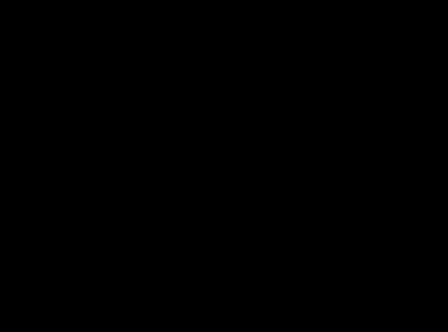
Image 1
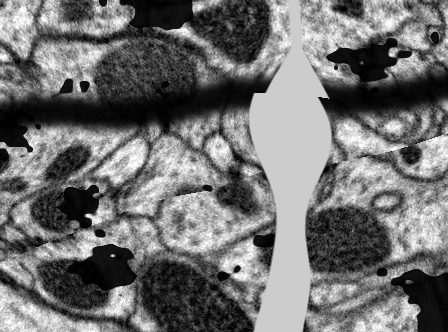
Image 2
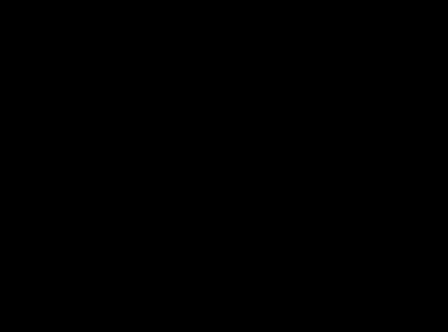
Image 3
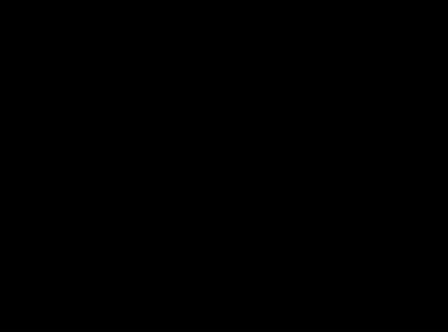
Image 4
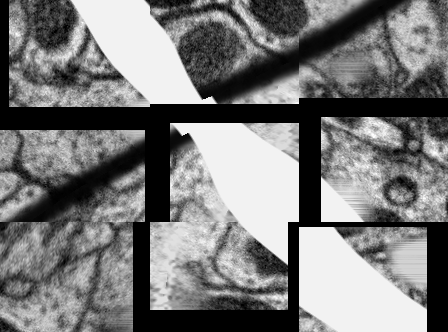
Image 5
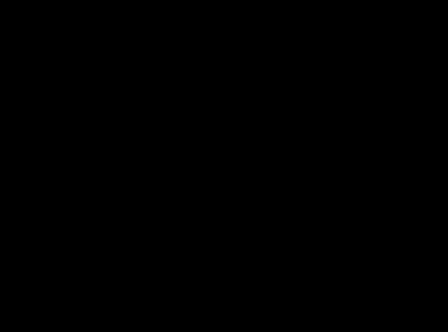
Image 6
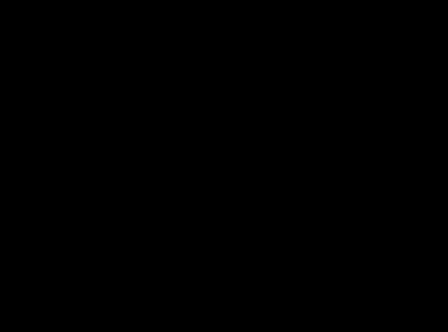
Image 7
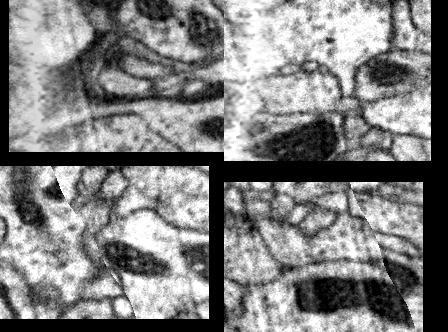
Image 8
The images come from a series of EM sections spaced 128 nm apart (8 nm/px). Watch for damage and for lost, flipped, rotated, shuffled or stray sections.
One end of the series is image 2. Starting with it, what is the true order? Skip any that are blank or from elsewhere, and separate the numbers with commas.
2, 5, 8

